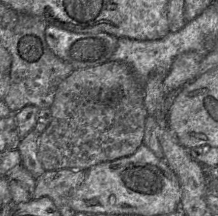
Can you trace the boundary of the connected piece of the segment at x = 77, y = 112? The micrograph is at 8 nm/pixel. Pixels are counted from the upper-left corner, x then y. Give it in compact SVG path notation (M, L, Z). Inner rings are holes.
M119 61L74 70L58 87L50 107L52 119L40 134L38 157L45 171L60 169L87 170L90 167L134 154L144 144L145 122L144 86L131 68Z

